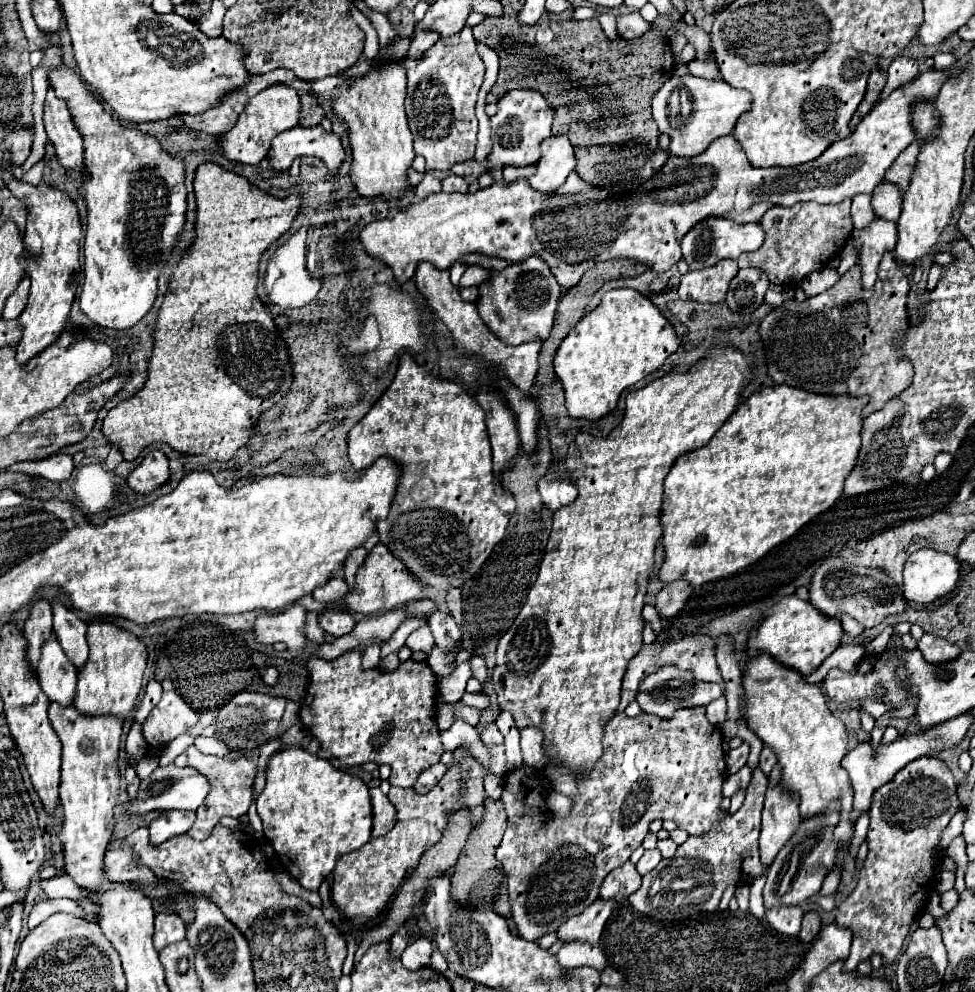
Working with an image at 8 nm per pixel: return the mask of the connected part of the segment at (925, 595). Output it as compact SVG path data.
M935 549L911 553L903 569L903 595L915 603L933 603L955 589L959 561Z

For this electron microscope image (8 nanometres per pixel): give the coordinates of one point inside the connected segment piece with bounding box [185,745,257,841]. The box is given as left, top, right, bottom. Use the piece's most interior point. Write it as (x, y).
(232, 779)

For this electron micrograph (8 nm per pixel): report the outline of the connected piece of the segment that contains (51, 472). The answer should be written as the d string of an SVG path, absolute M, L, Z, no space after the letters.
M57 453L41 461L29 461L29 473L41 475L49 481L65 481L71 477L71 471L73 471L73 459L71 455L63 455L63 453Z

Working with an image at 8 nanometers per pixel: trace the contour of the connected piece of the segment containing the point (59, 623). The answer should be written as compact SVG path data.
M55 603L53 605L53 631L65 655L75 665L75 669L81 669L89 657L87 623L79 619L77 613L65 609L61 603Z

